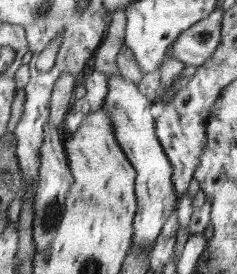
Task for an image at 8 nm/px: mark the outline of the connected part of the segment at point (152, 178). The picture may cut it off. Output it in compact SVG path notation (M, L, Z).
M116 74L108 76L108 93L104 97L103 106L110 114L110 122L116 134L116 141L126 154L130 164L136 169L135 196L137 214L134 218L134 239L132 248L148 245L149 252L156 243L162 226L170 217L177 199L172 185L172 165L156 136L156 108L151 99L140 93L138 87L130 80Z

